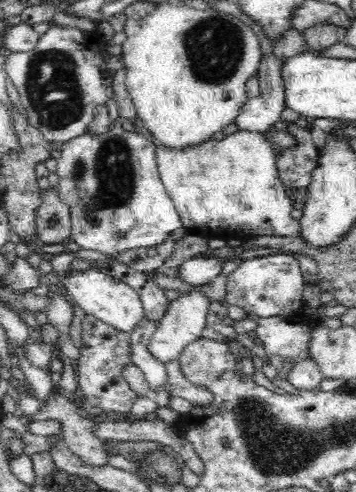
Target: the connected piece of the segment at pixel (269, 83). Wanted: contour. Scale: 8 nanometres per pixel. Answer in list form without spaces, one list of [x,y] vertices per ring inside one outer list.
[[[274,54],[263,55],[260,67],[254,73],[258,77],[259,96],[250,98],[242,107],[240,115],[234,119],[240,130],[270,133],[274,123],[280,120],[284,104],[284,80],[282,80],[282,61]]]

